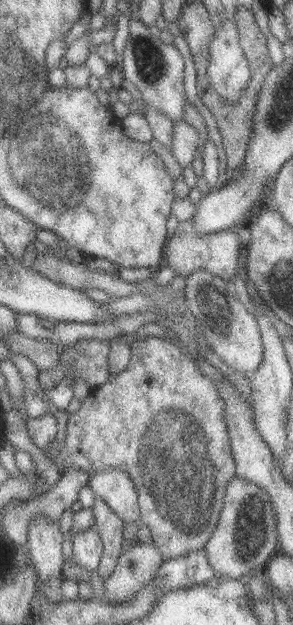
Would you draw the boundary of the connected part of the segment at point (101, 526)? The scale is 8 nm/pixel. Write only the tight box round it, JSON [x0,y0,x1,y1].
[90,498,124,581]

